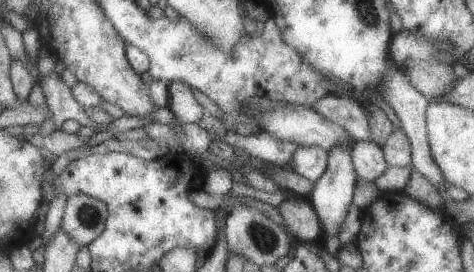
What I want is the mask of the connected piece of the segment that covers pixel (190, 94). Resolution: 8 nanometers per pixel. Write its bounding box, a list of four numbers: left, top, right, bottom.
[170,81,208,124]

